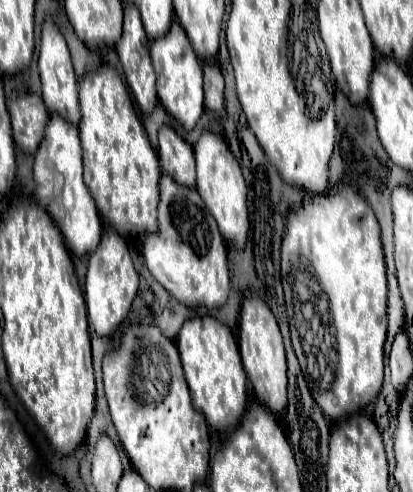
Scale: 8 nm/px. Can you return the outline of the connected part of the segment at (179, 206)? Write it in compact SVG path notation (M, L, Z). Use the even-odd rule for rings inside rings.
M169 175L159 181L159 227L143 237L143 257L151 275L183 305L205 305L209 309L225 305L231 289L227 269L227 245L219 235L215 219L209 215L199 193L177 185Z

